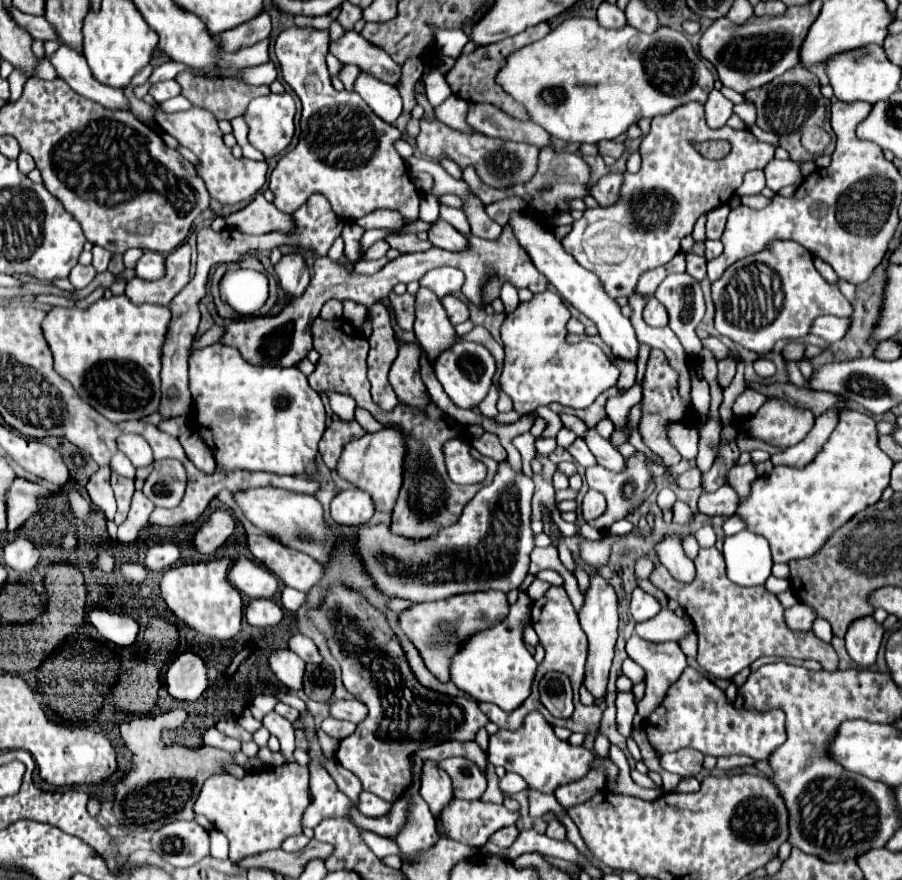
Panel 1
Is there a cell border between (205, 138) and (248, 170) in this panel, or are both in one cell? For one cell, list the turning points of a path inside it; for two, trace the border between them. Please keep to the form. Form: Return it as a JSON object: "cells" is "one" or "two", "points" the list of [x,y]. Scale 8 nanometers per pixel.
{"cells":"one","points":[[233,185],[253,174]]}

